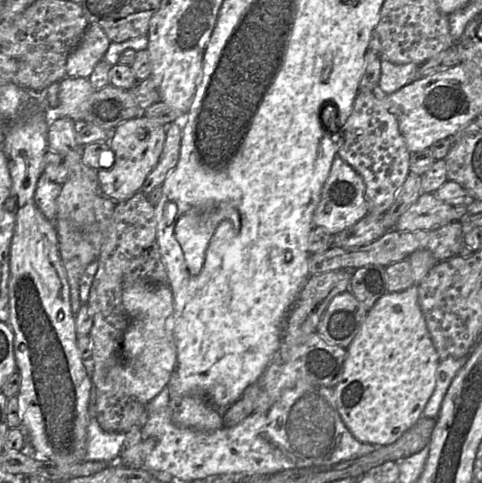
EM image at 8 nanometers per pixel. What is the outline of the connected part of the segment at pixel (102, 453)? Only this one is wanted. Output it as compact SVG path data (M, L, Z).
M93 383L88 413L86 459L108 463L116 462L121 452L125 433L106 432L98 424L96 418L96 388Z

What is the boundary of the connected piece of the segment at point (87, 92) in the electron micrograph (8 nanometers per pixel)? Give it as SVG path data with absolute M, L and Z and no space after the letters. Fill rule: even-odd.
M65 76L59 82L59 106L55 107L57 116L70 117L82 123L85 116L85 102L95 91L88 78Z

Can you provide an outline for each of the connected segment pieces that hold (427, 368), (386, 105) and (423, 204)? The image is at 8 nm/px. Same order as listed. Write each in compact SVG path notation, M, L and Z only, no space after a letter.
M418 285L400 292L387 292L368 311L360 331L348 346L343 372L333 388L337 410L351 434L360 442L375 446L394 443L422 416L436 385L440 361L419 305Z
M358 92L351 114L337 133L337 156L362 177L368 214L383 216L394 203L410 173L410 152L400 132L398 120L390 110L390 102L377 98L373 92Z
M423 192L418 200L398 218L398 231L435 230L453 221L452 206L433 193Z

